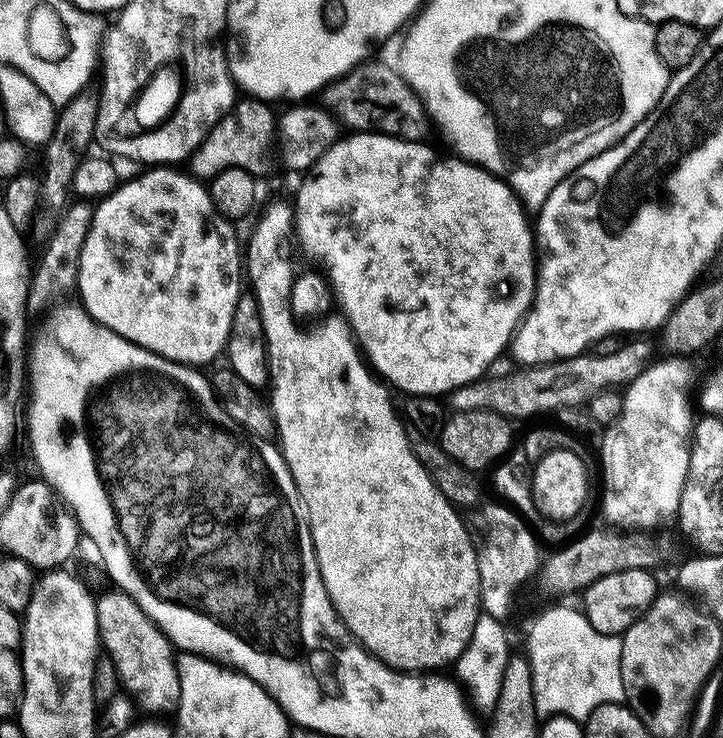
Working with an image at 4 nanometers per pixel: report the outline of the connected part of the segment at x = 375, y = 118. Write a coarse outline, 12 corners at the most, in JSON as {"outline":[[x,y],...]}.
{"outline":[[369,59],[323,89],[352,132],[423,141],[420,95]]}

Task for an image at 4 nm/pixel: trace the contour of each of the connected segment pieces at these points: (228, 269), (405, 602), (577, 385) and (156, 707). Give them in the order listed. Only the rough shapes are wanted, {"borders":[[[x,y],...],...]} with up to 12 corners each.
{"borders":[[[172,166],[92,209],[75,287],[179,364],[228,347],[242,244]],[[344,326],[270,346],[332,610],[397,672],[482,615],[465,517]],[[647,342],[485,375],[451,411],[527,416],[587,405],[644,372]],[[119,590],[96,596],[103,651],[144,714],[180,702],[174,646]]]}

